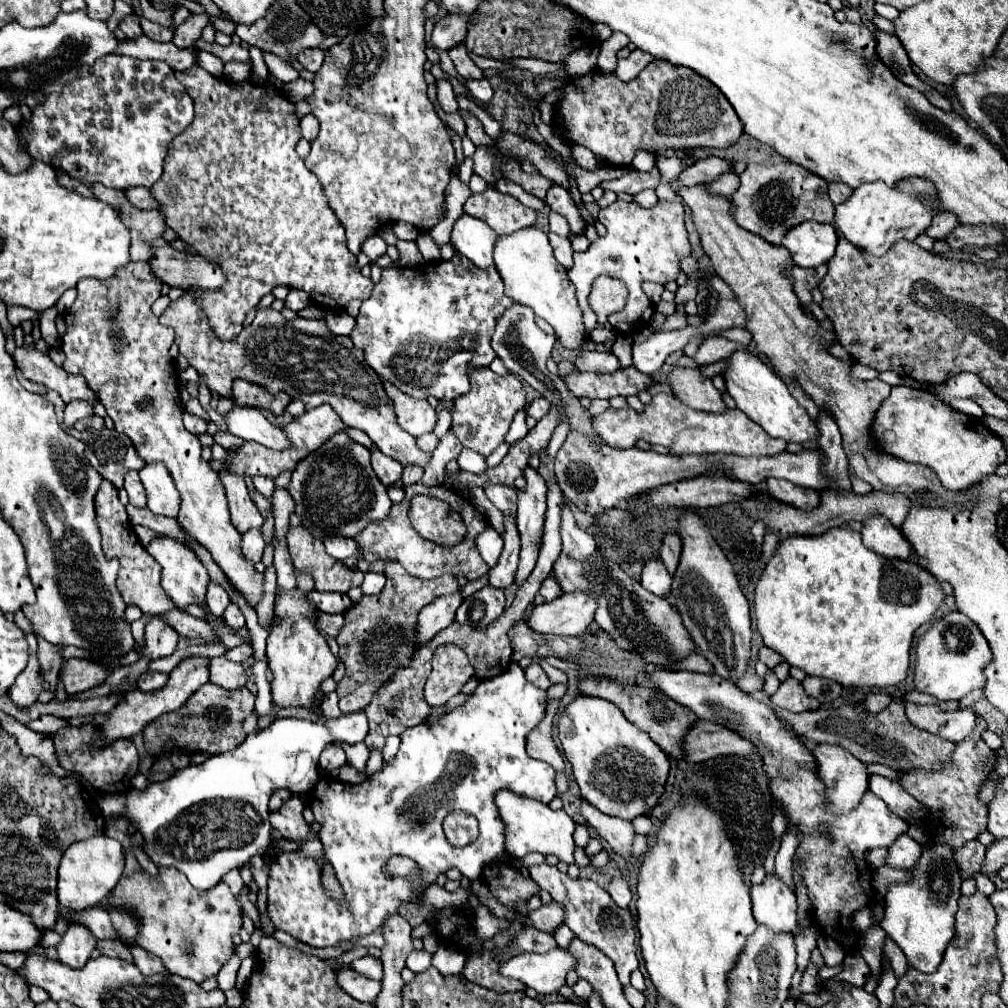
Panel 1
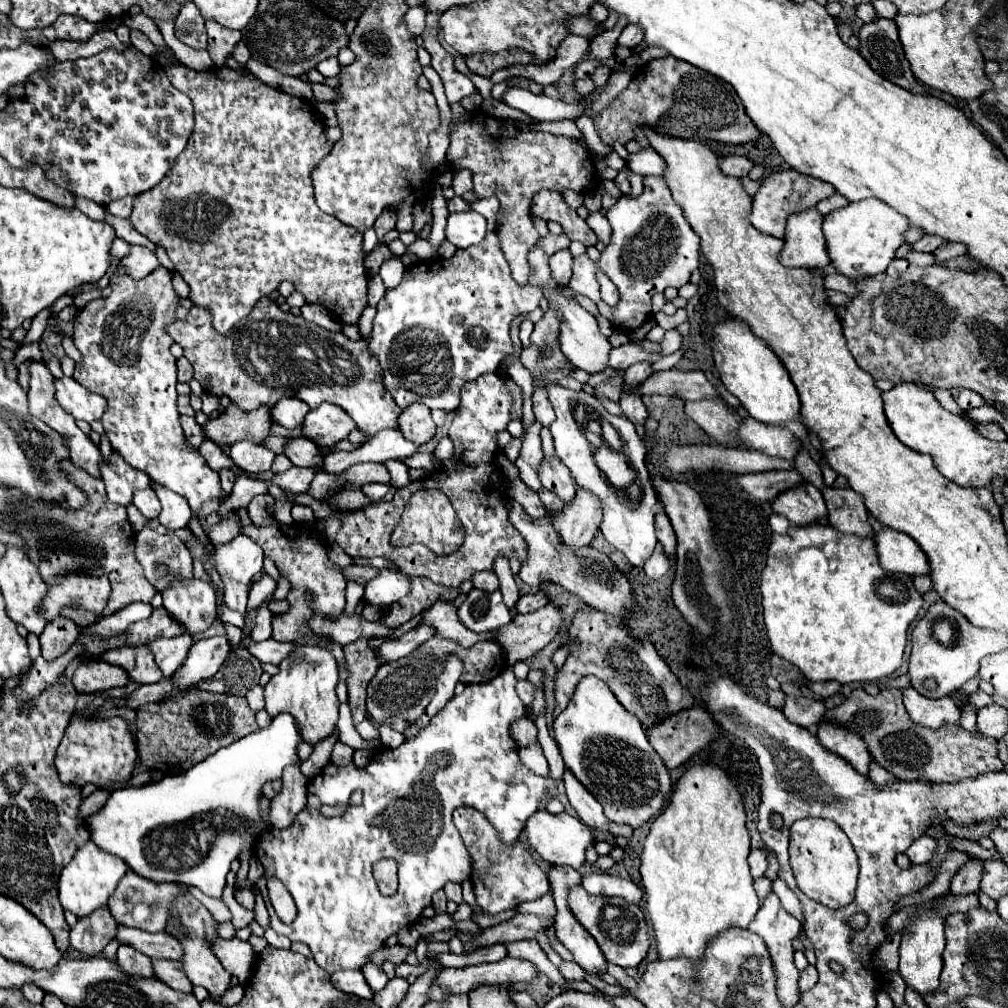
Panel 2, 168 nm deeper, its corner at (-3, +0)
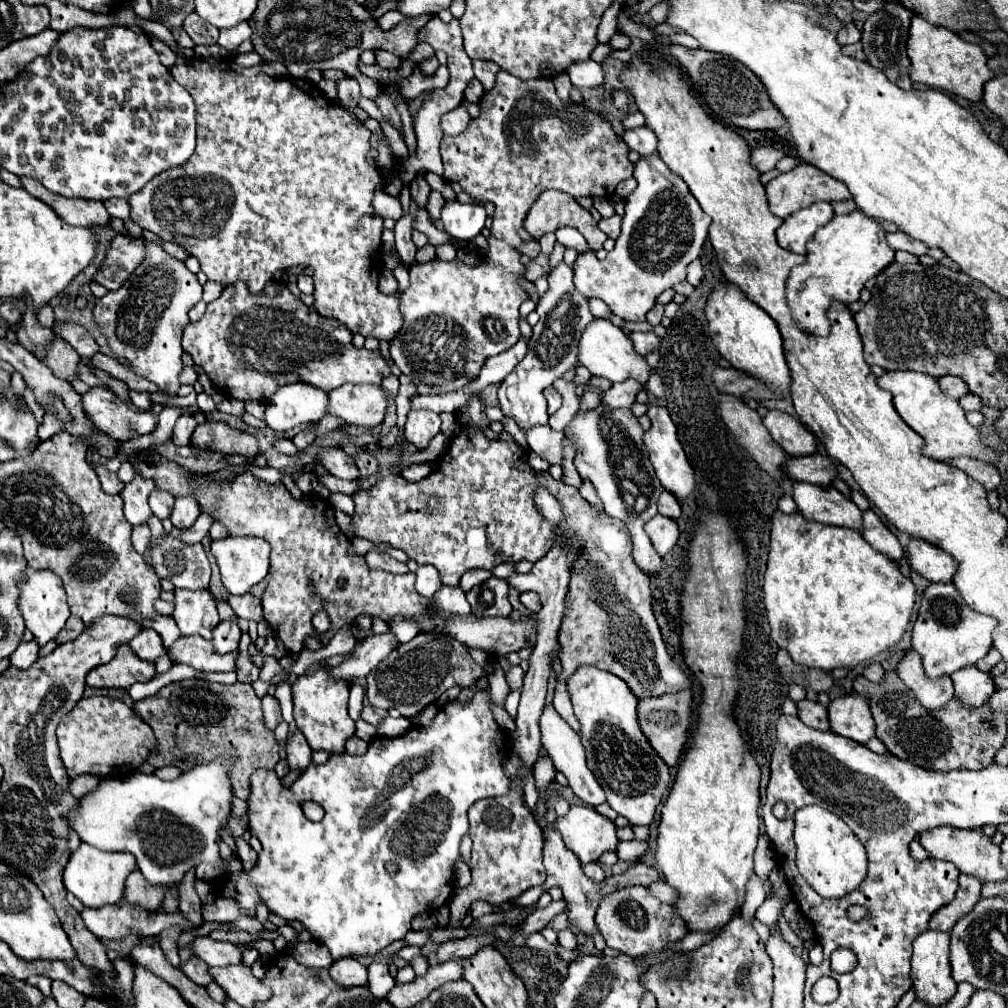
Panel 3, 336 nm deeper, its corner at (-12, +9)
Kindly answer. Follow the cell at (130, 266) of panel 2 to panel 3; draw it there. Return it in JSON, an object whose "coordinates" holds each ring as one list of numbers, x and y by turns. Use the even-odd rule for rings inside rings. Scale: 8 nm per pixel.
{"coordinates":[[117,235,111,241,105,261,101,263,95,281,105,289,115,291,131,277,131,273,145,261,145,239,131,235]]}

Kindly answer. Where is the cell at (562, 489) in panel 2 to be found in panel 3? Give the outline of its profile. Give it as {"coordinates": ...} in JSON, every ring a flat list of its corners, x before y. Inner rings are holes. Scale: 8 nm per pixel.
{"coordinates":[[549,425,533,427,531,431,525,431,529,449,535,451,541,459,545,459,549,465,561,465,563,459,563,433,553,431]]}

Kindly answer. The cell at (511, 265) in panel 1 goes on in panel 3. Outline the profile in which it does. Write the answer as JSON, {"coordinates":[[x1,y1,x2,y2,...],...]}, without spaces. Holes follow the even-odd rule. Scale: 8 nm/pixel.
{"coordinates":[[593,319,585,327,585,331,581,335,581,343,579,343,579,363,583,367,587,367,593,375,605,377,605,379,609,379,613,383,625,381,629,377,645,383,647,377,649,377,649,373,651,373,651,369,645,363,645,359,635,353,633,341,619,327,615,327,607,319]]}

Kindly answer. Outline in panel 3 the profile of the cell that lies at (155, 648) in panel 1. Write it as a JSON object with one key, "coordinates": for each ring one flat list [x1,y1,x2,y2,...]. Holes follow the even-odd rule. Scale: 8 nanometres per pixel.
{"coordinates":[[189,635,177,639,177,643,169,647,169,657,175,663,185,663,199,671,235,671,237,653,219,655,211,641,205,641,199,635]]}

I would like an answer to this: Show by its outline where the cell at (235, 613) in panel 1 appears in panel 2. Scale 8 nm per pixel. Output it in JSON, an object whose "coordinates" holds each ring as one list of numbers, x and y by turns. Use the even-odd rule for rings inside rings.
{"coordinates":[[238,534,234,540,216,546,212,560,224,584,222,604,244,614,252,580,262,572,262,548,252,538]]}

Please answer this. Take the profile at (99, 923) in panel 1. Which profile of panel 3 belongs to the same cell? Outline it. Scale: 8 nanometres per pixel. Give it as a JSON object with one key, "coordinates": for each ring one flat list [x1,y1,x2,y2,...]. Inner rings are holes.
{"coordinates":[[205,935,205,937,193,939,189,945,191,945,195,957,203,959,211,967,213,965,223,967,227,963,241,963,241,951,233,943,215,941,215,939,211,939,211,937]]}

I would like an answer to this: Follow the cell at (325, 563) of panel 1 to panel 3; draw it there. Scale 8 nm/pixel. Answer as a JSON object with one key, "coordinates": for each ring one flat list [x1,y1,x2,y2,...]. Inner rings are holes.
{"coordinates":[[369,551,365,555,365,561,371,569,381,569,381,571,387,571,387,573,393,573,393,575,401,575,401,573,409,571,405,563,399,563,399,561,391,559,389,555,383,555,383,553,377,553,377,551]]}

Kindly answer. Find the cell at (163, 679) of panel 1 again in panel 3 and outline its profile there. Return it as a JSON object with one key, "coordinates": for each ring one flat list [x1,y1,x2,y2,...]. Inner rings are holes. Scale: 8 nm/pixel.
{"coordinates":[[143,629,135,639,129,641,129,647,135,651,135,655,139,655,139,659,151,661,151,663,167,655,165,645,161,643,161,635,157,635,157,631,153,629]]}

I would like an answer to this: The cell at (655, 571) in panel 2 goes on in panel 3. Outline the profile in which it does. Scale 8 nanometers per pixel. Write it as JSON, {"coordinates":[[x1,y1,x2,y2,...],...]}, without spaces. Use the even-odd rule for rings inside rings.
{"coordinates":[[655,515,647,525,645,525,645,531,647,535,651,537,653,541,653,547,655,551,665,557,677,543,679,539,679,529,677,529,677,523,663,517,663,515]]}

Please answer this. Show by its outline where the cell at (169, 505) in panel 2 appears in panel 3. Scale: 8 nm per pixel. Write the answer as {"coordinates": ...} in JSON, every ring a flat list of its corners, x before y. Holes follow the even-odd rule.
{"coordinates":[[185,495,185,497,175,497,175,507,169,519,177,529,189,529,199,517,199,513,201,513,199,503,193,497]]}

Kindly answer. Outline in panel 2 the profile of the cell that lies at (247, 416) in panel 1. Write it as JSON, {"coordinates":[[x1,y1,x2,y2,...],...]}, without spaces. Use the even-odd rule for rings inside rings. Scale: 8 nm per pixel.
{"coordinates":[[290,438,290,442,284,448,284,454,292,460,294,466,300,468,312,468,320,472,320,468,324,466,324,456,320,448,308,438]]}

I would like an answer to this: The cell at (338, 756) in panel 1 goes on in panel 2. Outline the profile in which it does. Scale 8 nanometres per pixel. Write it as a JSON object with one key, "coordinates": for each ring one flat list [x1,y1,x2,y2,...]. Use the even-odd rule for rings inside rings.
{"coordinates":[[336,742,334,750,332,750,332,762,336,766,346,766,346,764,352,762,352,754,354,754,354,750,350,746,346,746,342,742]]}

